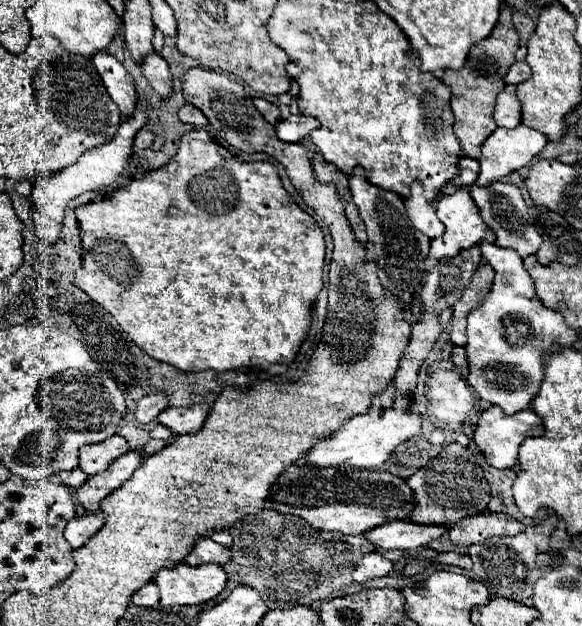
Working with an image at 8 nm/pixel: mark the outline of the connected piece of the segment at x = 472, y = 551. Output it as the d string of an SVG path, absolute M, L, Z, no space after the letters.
M548 514L540 524L526 526L524 532L516 536L496 536L490 538L486 544L474 544L468 548L468 554L472 558L472 572L476 580L484 582L492 596L502 596L508 600L516 600L522 604L530 604L532 598L532 586L540 578L540 568L536 566L536 554L548 550L548 540L552 530L556 528L558 516Z

